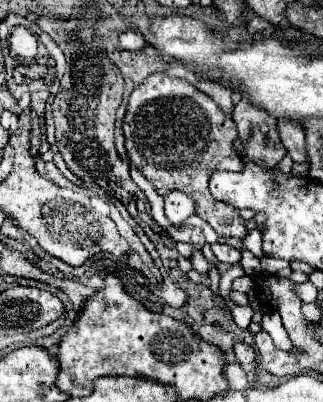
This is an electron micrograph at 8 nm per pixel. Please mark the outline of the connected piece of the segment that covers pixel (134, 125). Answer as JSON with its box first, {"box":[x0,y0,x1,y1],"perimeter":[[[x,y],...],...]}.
{"box":[123,71,247,239],"perimeter":[[[157,71],[157,73],[149,75],[139,87],[133,89],[133,93],[129,97],[125,121],[123,121],[123,131],[125,131],[125,149],[127,149],[133,165],[143,173],[145,179],[149,179],[155,185],[159,195],[165,195],[173,189],[183,191],[185,195],[195,197],[197,215],[201,219],[205,219],[221,237],[241,239],[247,235],[247,227],[245,227],[245,221],[239,217],[239,211],[231,205],[225,205],[225,203],[213,199],[209,185],[207,185],[211,171],[217,171],[217,169],[239,171],[243,167],[241,157],[235,153],[235,147],[233,147],[233,143],[237,139],[237,127],[235,127],[233,119],[227,117],[213,103],[211,97],[207,97],[205,93],[195,89],[185,79],[169,77],[163,71]]]}

